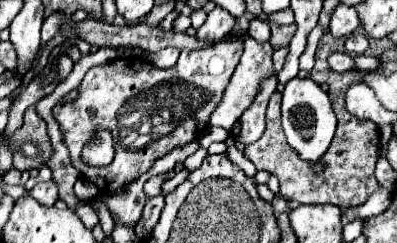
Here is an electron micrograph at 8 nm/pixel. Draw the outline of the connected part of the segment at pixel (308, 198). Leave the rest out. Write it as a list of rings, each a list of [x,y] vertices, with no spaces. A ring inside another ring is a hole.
[[[317,59],[315,67],[307,73],[307,77],[311,77],[317,83],[327,83],[329,85],[329,97],[333,103],[333,111],[337,115],[337,131],[335,137],[327,149],[327,153],[317,161],[323,165],[323,171],[317,175],[315,165],[311,161],[305,161],[297,155],[297,151],[293,151],[287,145],[285,133],[281,126],[281,100],[282,95],[279,91],[273,93],[269,107],[267,107],[267,129],[263,133],[263,137],[257,143],[251,143],[245,147],[245,157],[249,157],[249,161],[253,161],[253,165],[257,169],[275,173],[279,177],[281,183],[281,195],[287,201],[297,201],[297,203],[333,203],[341,209],[347,207],[355,207],[365,203],[377,189],[379,183],[373,175],[375,171],[375,163],[379,159],[379,131],[377,125],[373,121],[361,121],[357,117],[353,117],[347,109],[345,109],[345,93],[351,85],[355,83],[363,83],[363,77],[367,75],[367,71],[361,69],[351,69],[345,73],[333,73],[331,67],[327,65],[327,61]]]

